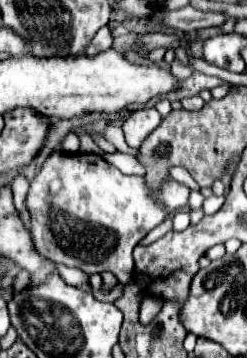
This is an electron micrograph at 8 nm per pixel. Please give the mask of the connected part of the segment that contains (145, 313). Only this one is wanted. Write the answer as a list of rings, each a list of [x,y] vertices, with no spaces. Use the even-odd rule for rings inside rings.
[[[144,297],[142,299],[142,305],[140,305],[140,323],[142,325],[148,325],[158,313],[160,313],[160,309],[162,309],[162,299],[158,299],[158,297]]]

